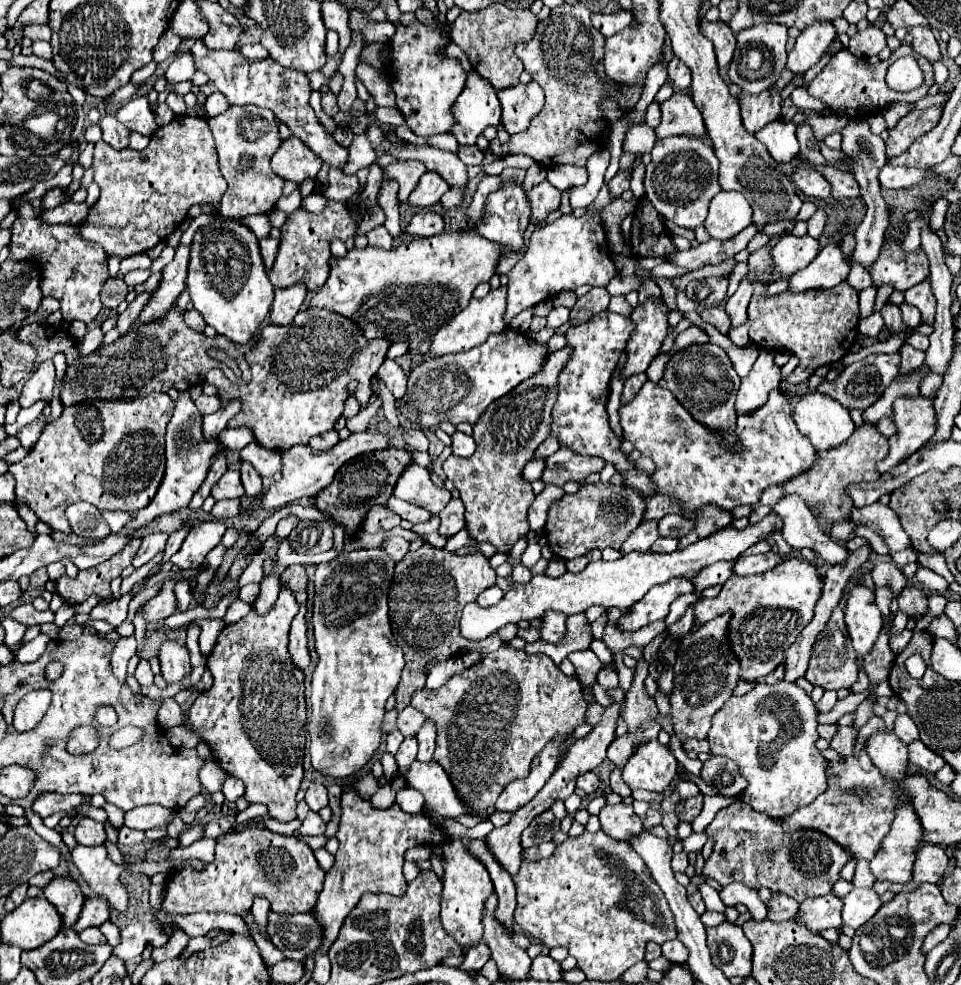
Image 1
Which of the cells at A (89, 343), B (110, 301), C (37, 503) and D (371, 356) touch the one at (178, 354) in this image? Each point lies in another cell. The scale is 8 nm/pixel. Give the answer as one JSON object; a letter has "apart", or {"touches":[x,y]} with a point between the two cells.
{"A":{"touches":[86,353]},"B":"apart","C":{"touches":[116,400]},"D":{"touches":[207,373]}}

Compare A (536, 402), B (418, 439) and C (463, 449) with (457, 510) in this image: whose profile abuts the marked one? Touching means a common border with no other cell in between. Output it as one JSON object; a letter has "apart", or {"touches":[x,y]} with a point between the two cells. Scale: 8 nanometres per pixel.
{"A":{"touches":[464,511]},"B":"apart","C":"apart"}

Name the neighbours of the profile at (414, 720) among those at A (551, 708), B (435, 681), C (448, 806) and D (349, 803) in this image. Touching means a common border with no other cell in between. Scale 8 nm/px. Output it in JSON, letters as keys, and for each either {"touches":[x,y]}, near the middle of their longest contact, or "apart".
{"A":{"touches":[420,711]},"B":"apart","C":"apart","D":"apart"}

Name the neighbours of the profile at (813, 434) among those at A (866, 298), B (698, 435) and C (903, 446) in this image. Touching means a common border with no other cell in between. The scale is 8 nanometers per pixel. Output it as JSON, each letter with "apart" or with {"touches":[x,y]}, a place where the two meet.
{"A":"apart","B":{"touches":[802,432]},"C":"apart"}

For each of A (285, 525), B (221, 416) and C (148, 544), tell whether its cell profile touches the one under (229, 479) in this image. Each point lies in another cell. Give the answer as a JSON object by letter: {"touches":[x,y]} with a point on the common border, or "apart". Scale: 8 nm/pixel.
{"A":"apart","B":"apart","C":"apart"}

